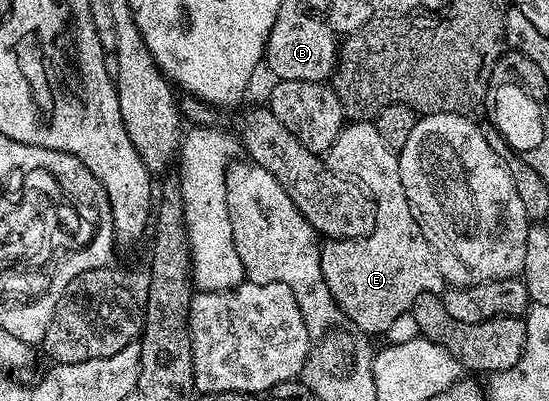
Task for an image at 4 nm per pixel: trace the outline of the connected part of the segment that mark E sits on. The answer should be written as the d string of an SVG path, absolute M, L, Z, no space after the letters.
M372 120L355 121L346 124L324 154L325 168L333 173L342 173L356 179L366 193L373 198L377 209L375 227L365 237L352 239L329 239L321 245L321 270L323 279L337 300L337 305L349 316L351 323L370 335L384 335L394 319L412 310L415 299L424 293L440 294L446 288L445 276L439 271L437 253L423 235L411 207L407 203L407 191L403 191L403 179L399 175L398 150L392 149L379 135Z

